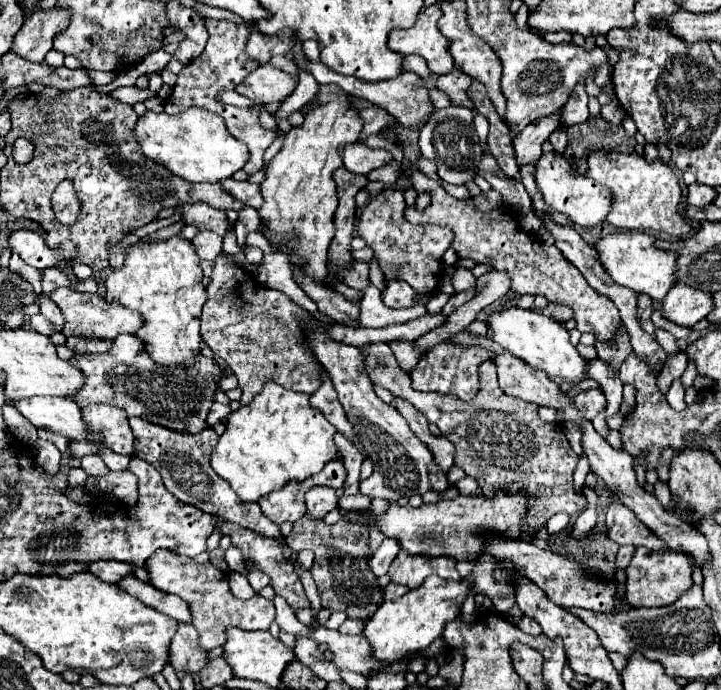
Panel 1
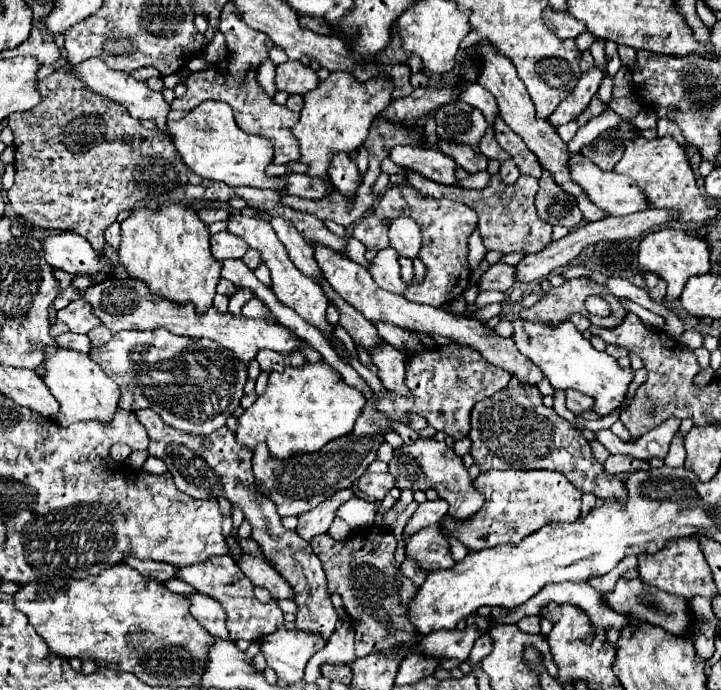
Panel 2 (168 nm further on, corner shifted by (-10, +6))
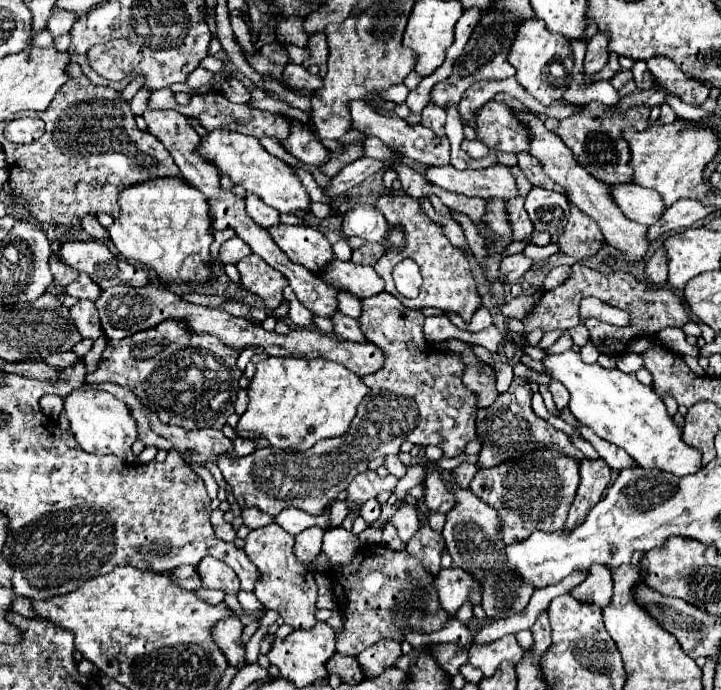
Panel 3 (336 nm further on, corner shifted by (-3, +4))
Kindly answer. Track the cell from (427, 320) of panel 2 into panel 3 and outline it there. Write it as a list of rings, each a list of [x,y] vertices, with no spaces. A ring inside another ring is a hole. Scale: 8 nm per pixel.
[[[275,224],[269,228],[269,234],[291,262],[301,264],[307,270],[321,272],[335,260],[331,244],[315,228]]]

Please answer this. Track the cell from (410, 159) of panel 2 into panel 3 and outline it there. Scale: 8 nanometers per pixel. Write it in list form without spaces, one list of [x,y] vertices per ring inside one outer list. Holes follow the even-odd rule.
[[[503,164],[485,170],[455,170],[453,166],[427,168],[427,180],[443,190],[461,192],[465,196],[481,198],[517,198],[517,182],[511,170]]]

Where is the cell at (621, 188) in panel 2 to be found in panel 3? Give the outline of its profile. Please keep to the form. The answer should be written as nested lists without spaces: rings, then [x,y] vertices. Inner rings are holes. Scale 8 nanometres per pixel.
[[[629,184],[629,186],[611,186],[611,194],[627,218],[645,226],[657,222],[665,212],[665,204],[655,190]]]

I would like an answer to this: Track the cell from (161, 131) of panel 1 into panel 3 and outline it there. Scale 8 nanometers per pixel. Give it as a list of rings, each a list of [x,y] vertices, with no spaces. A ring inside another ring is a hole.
[[[213,130],[207,138],[201,142],[201,154],[205,158],[211,158],[213,164],[219,168],[219,172],[227,172],[233,180],[233,184],[241,184],[247,192],[255,192],[261,196],[261,200],[275,208],[277,212],[309,212],[311,210],[311,198],[299,178],[295,176],[293,168],[289,168],[279,158],[271,156],[255,136],[239,134],[239,132],[227,132],[227,130]]]

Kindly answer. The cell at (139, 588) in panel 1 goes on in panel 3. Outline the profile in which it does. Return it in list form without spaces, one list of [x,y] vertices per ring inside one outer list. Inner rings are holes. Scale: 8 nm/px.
[[[231,616],[231,618],[225,618],[221,622],[217,622],[217,626],[213,628],[213,638],[215,642],[221,646],[221,650],[225,652],[227,660],[231,666],[235,668],[243,668],[247,662],[245,662],[245,646],[241,642],[241,634],[243,634],[243,624],[239,618]]]

